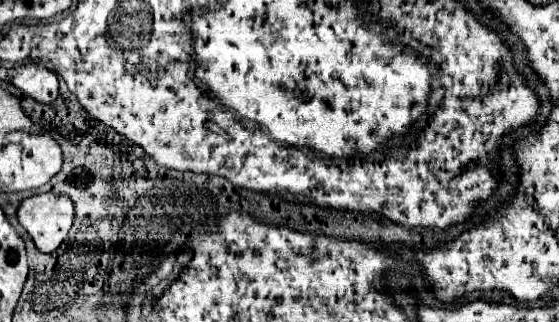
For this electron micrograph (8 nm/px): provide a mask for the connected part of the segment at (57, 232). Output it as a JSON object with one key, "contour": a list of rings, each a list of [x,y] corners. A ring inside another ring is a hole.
{"contour":[[[36,194],[22,200],[18,220],[42,252],[54,252],[74,224],[74,202],[68,194]]]}

